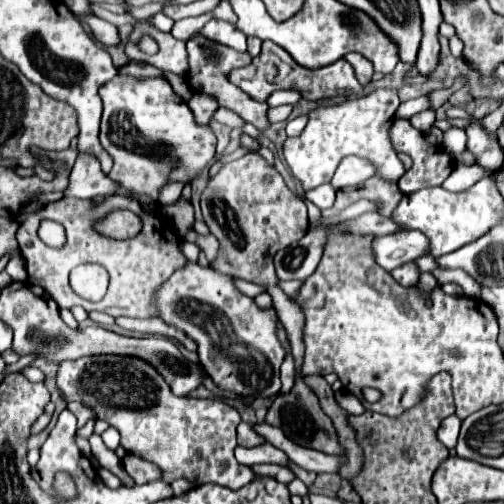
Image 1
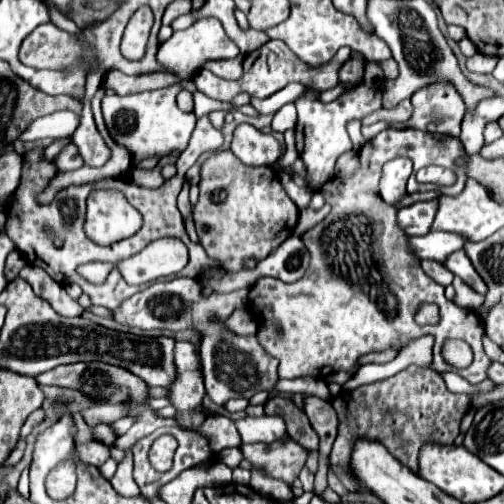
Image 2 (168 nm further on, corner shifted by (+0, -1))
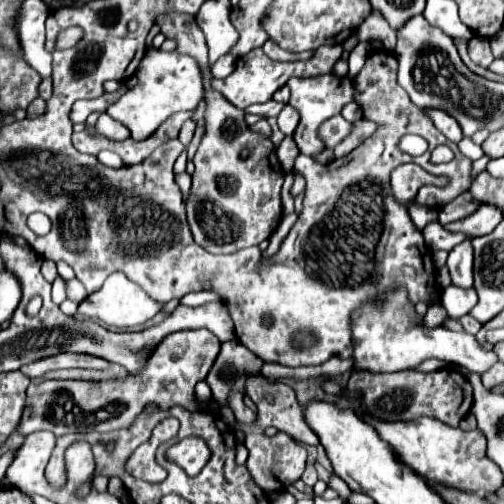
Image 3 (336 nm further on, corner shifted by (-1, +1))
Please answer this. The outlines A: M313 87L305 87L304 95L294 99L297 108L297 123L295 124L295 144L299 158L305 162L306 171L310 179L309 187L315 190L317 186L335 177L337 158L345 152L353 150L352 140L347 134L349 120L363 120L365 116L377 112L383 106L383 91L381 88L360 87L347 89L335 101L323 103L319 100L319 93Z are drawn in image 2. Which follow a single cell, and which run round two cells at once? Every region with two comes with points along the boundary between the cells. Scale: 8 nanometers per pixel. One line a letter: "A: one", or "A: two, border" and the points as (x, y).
A: one

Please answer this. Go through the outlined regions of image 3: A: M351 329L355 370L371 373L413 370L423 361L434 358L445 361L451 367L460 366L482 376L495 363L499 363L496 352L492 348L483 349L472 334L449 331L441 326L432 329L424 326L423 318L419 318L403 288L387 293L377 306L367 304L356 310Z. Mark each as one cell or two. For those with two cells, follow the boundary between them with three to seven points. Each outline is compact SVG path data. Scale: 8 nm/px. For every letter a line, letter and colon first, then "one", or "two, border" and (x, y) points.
A: one

